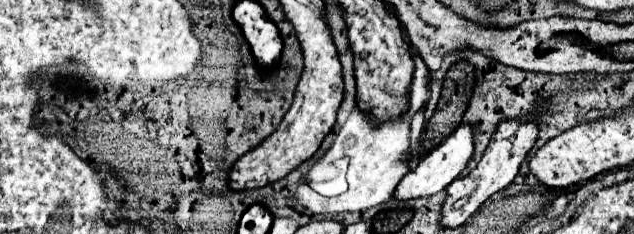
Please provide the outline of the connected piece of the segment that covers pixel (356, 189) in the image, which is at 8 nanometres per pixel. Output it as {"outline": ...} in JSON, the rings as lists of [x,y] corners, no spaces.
{"outline":[[[401,25],[403,41],[409,45],[415,71],[413,81],[407,93],[407,111],[391,121],[377,121],[371,113],[365,113],[359,105],[353,107],[349,119],[341,127],[341,133],[337,135],[333,147],[309,169],[305,183],[295,193],[299,203],[307,209],[311,209],[313,215],[325,213],[325,215],[337,215],[345,211],[365,211],[369,207],[375,207],[395,193],[401,179],[409,173],[409,135],[411,135],[411,119],[429,103],[431,91],[431,73],[425,61],[419,57],[413,43],[409,43],[409,33]]]}

